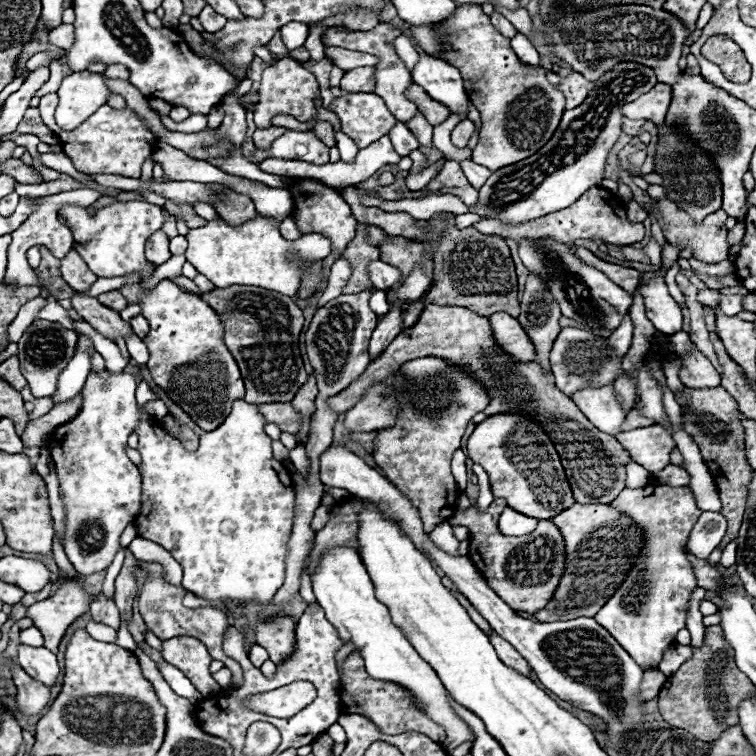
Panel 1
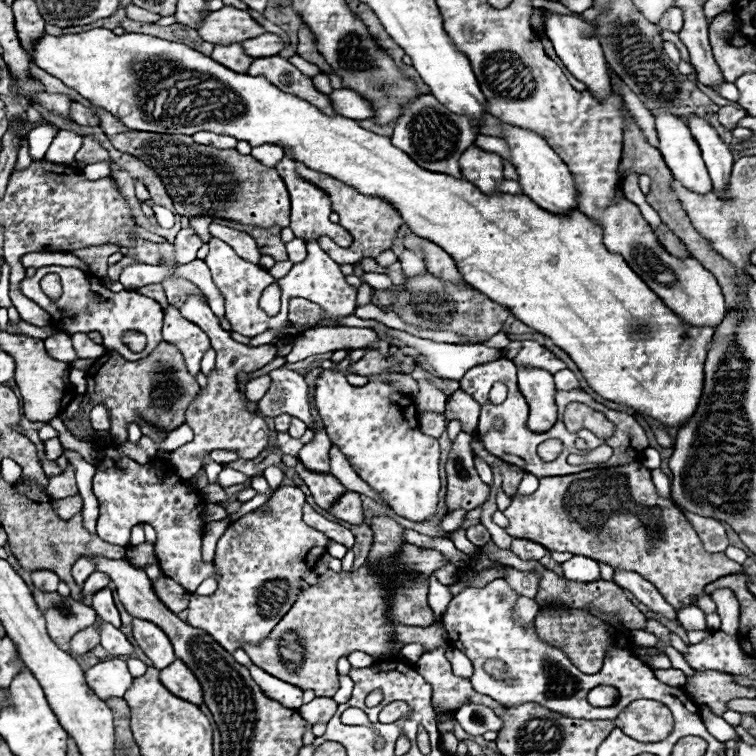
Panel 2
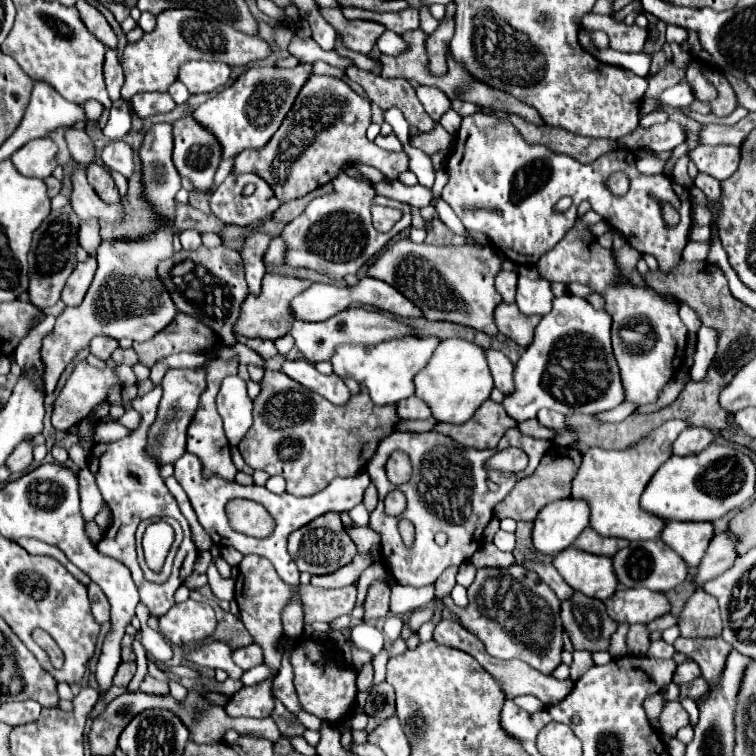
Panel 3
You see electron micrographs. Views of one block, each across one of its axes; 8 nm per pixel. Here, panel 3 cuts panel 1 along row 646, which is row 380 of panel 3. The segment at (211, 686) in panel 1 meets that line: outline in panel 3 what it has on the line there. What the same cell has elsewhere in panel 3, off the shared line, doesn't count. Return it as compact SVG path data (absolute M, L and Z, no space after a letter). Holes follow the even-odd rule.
M204 364L198 368L168 370L162 380L162 388L164 388L164 396L160 400L158 418L156 418L156 424L150 428L150 438L148 438L148 442L150 442L148 452L156 456L158 464L176 462L186 452L186 430L198 410L200 394L206 390Z

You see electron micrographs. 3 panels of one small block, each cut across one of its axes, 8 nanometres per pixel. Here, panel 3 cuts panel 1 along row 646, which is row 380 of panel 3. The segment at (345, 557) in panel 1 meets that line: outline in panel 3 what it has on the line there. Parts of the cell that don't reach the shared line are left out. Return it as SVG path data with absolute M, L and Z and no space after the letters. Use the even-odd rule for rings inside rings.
M402 336L402 338L384 340L378 344L340 344L334 350L330 362L338 376L342 378L350 376L358 384L366 386L370 390L372 402L396 404L414 394L414 376L428 364L438 344L440 344L440 338L436 336L428 336L428 338Z

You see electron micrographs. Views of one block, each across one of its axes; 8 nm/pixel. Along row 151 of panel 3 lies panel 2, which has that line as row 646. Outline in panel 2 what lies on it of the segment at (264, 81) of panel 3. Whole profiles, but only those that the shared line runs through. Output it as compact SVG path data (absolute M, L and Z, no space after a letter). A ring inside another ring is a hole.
M280 486L268 500L268 512L250 512L232 522L224 536L218 540L214 566L218 572L218 590L212 596L192 596L188 606L188 624L206 630L224 650L234 652L244 644L260 644L290 610L296 594L300 592L302 574L314 568L316 560L326 552L328 538L318 530L306 526L300 518L300 506L306 502L296 486Z

